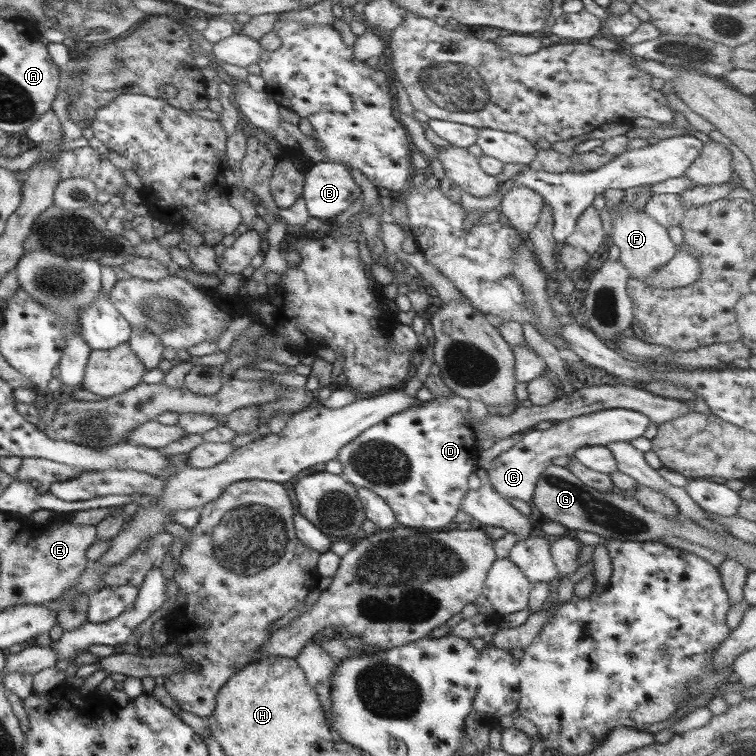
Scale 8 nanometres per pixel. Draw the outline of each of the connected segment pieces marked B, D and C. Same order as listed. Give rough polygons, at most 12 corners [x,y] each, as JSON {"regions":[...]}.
{"regions":[[[318,162],[302,196],[309,217],[333,220],[360,195],[349,170]],[[453,393],[339,450],[397,526],[441,530],[481,452]],[[610,408],[522,432],[491,460],[489,485],[532,500],[554,458],[639,438],[651,420]]]}

